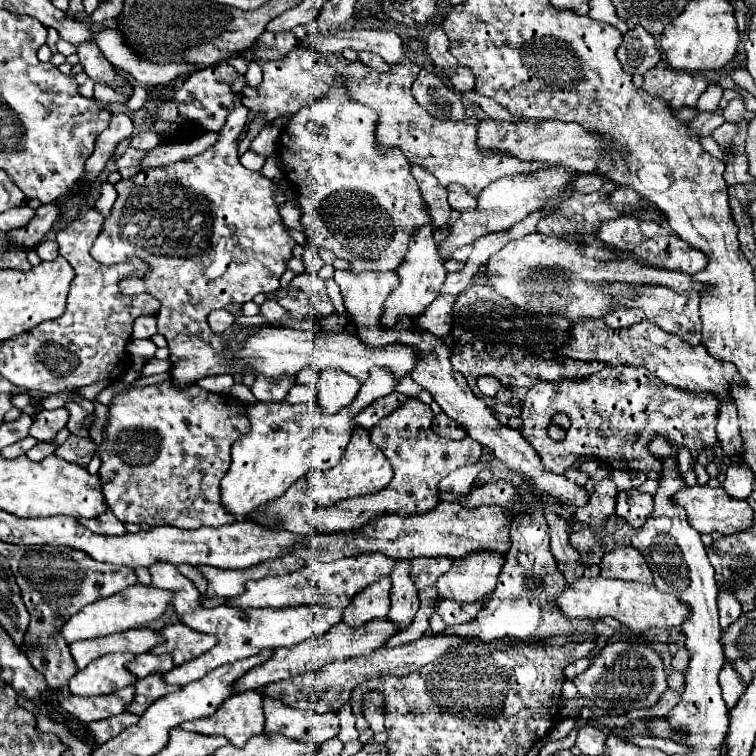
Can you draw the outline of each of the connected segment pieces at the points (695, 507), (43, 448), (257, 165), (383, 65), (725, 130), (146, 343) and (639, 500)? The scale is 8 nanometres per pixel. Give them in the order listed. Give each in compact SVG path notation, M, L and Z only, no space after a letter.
M696 485L696 487L682 487L674 497L672 501L680 507L686 509L688 517L690 517L690 523L692 527L698 531L698 533L714 533L714 531L720 531L724 535L730 535L730 533L738 533L738 531L744 531L746 527L752 525L752 511L750 511L750 505L744 501L744 499L730 499L730 495L726 495L726 491L722 487L718 489L712 489L708 485Z
M38 443L30 451L26 451L26 457L32 459L32 461L40 461L40 459L52 455L54 449L56 449L56 445L52 445L52 443Z
M248 149L248 151L240 157L240 161L242 161L242 165L246 165L248 169L254 169L254 171L260 171L262 165L264 165L264 157L258 155L258 153L252 151L252 149Z
M358 53L358 57L360 57L360 61L364 61L368 67L372 67L372 69L376 69L376 71L388 71L390 67L388 67L388 63L380 57L380 55L374 55L374 53Z
M726 121L722 127L718 127L718 129L712 133L712 137L716 139L718 145L726 145L726 143L730 143L730 139L734 137L736 131L738 131L738 123Z
M132 338L127 343L126 350L135 357L151 358L154 356L157 346L150 339Z
M638 489L620 491L616 497L616 515L622 517L632 527L642 527L654 509L654 499L648 493L640 493Z

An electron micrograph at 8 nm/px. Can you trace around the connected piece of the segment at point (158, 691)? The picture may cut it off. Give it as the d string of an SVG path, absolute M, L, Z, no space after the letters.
M154 673L154 675L148 675L146 679L140 679L134 687L136 687L136 697L134 697L134 703L130 703L130 707L128 707L128 711L130 713L134 713L134 715L142 715L156 699L160 699L160 697L164 697L166 693L172 693L174 689L178 689L178 687L174 687L174 685L166 685L166 683L162 683L162 679L160 679L162 675L160 673Z

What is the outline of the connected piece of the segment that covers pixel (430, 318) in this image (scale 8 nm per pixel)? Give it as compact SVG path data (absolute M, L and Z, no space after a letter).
M438 295L434 303L416 319L416 325L422 331L428 331L440 339L444 339L452 331L452 305L456 297Z

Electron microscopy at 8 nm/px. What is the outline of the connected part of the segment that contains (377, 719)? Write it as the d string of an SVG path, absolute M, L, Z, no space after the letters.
M374 691L366 693L366 697L364 697L364 713L366 713L366 721L368 721L368 725L370 725L370 729L374 733L382 733L385 729L382 709L384 709L384 699Z

